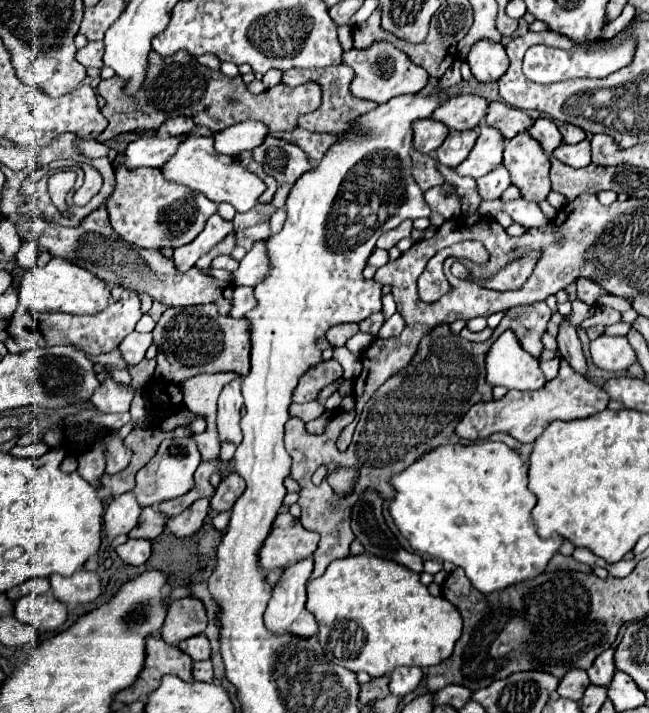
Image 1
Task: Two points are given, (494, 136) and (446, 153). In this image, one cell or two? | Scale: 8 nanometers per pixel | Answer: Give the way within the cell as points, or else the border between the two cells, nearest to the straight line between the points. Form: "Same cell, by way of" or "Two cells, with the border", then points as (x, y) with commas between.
Two cells, with the border (453, 169), (470, 155), (477, 137), (480, 135), (477, 128)

